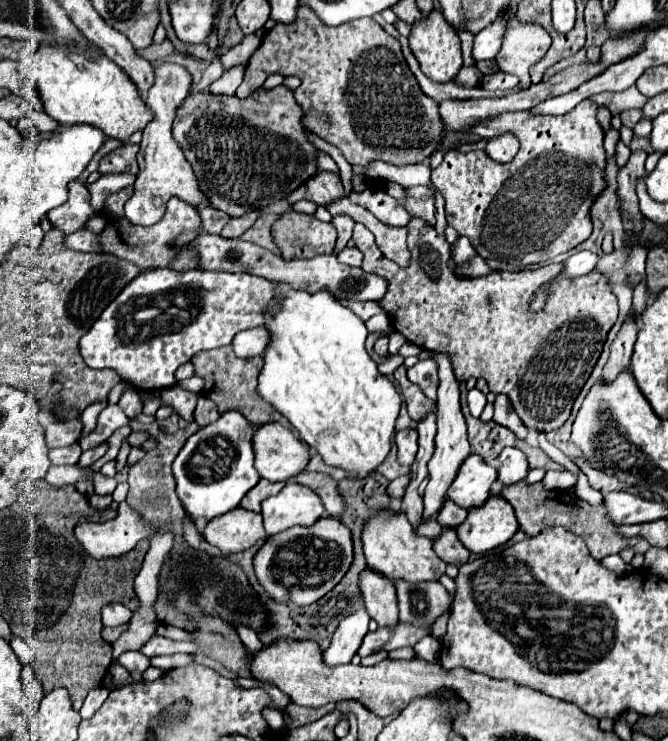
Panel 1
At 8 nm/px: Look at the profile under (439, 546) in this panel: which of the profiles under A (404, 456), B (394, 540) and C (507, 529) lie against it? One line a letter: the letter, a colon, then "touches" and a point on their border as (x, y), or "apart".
A: apart
B: touches (436, 553)
C: touches (461, 541)

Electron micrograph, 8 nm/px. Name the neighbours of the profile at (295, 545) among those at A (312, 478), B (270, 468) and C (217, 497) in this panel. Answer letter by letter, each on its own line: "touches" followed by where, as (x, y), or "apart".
A: touches (332, 515)
B: apart
C: apart

